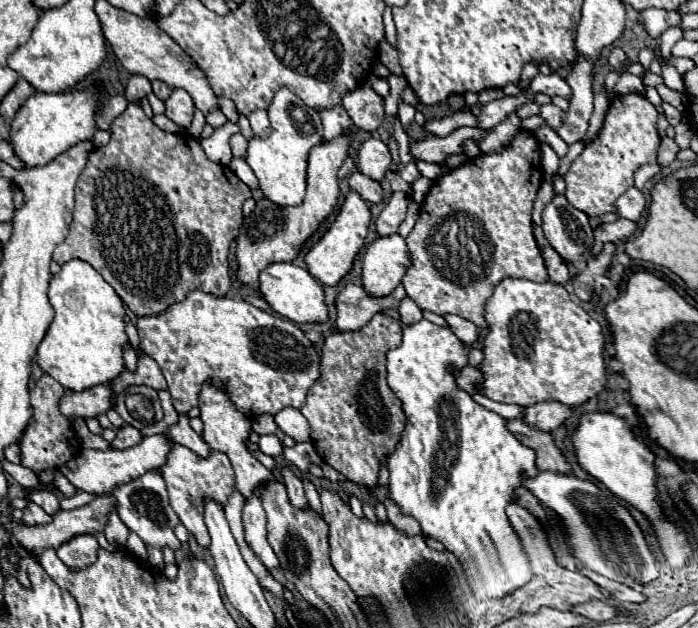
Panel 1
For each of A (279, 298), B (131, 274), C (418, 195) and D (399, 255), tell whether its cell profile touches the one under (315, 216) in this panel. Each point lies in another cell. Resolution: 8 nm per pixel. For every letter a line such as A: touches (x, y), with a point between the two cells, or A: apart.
A: touches (267, 266)
B: touches (239, 229)
C: apart
D: apart

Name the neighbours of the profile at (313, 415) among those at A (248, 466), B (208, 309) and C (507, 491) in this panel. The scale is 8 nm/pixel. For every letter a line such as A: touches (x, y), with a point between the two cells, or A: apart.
A: apart
B: touches (314, 382)
C: touches (395, 393)

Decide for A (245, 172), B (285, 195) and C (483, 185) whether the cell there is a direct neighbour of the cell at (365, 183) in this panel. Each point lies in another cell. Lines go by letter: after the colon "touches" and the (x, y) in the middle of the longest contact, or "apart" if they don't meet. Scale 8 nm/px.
A: apart
B: apart
C: apart

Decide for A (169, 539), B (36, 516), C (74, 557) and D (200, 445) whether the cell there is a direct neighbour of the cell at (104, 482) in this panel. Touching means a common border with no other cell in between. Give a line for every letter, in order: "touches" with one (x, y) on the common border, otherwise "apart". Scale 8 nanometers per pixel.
A: touches (134, 478)
B: apart
C: apart
D: touches (170, 438)

